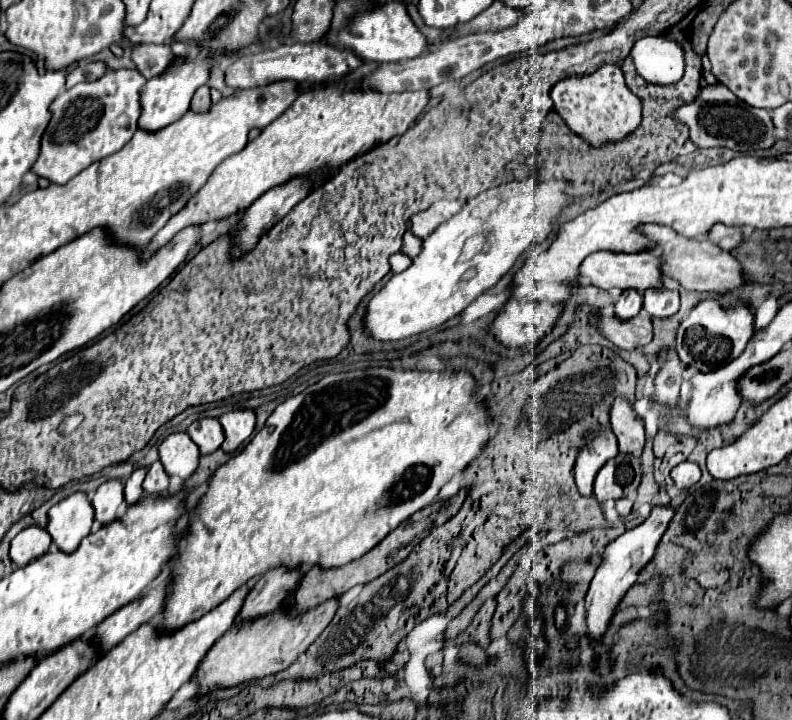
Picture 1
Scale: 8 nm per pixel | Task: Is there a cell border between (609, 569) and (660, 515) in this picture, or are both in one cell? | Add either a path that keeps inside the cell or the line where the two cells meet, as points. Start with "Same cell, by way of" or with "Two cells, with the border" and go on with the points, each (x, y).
Same cell, by way of (633, 542)

